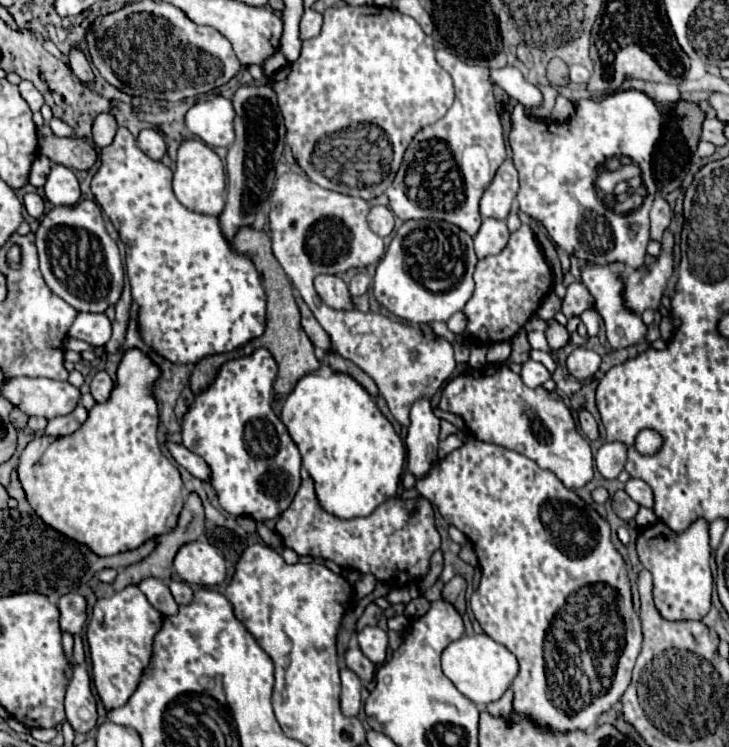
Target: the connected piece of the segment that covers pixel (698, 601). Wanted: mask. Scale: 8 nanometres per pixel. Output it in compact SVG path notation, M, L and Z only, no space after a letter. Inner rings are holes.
M694 519L690 527L682 533L672 531L666 527L666 523L656 521L654 525L640 529L638 541L636 541L636 553L644 569L648 569L654 577L654 603L662 617L670 621L682 621L682 619L702 619L710 609L710 595L712 595L712 571L710 571L710 533L708 533L708 521L706 519Z

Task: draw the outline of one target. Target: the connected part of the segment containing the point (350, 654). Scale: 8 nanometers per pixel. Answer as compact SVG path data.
M358 647L346 651L346 665L348 665L348 669L352 669L364 683L368 683L368 681L372 679L374 663L372 663Z

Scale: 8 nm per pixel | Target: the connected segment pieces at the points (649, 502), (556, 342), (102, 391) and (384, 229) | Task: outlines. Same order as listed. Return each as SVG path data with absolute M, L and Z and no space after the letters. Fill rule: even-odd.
M630 479L630 481L626 483L626 493L628 493L630 499L636 501L638 505L652 509L652 505L654 505L654 493L652 493L650 485L644 483L642 479Z
M550 319L550 321L548 321L548 325L550 325L550 329L546 331L546 339L548 339L550 347L552 347L554 351L558 351L558 349L566 347L566 345L568 345L568 341L570 341L570 333L566 331L566 327L558 325L554 319Z
M100 371L94 375L94 379L90 383L90 391L92 391L92 397L96 399L96 403L108 401L112 389L114 389L114 381L110 379L110 375L106 371Z
M376 205L368 213L368 225L376 235L388 237L392 233L392 229L394 229L394 215L392 215L392 211L388 207Z

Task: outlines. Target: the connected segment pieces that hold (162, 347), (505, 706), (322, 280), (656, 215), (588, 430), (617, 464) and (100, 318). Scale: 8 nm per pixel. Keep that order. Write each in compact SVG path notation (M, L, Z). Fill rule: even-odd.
M118 127L114 141L100 151L100 167L92 177L96 203L110 219L118 219L120 241L126 247L126 273L132 287L132 299L138 305L138 331L142 341L160 357L194 365L198 359L214 353L228 353L260 337L266 327L266 295L260 273L248 255L238 253L224 237L218 217L188 211L172 191L172 169L162 161L144 155L136 137Z
M508 689L508 691L502 695L502 699L494 701L494 703L488 703L486 709L488 709L488 713L492 713L494 717L510 715L510 711L512 711L512 699L514 699L514 693L512 693L512 689Z
M320 275L320 277L314 279L314 287L316 287L318 295L322 297L322 301L328 307L342 309L342 311L354 309L348 285L340 277L336 277L336 275Z
M656 193L656 201L654 201L654 207L650 211L650 221L652 221L652 227L650 227L650 237L660 241L662 239L662 233L664 229L670 225L672 221L672 207L668 205L668 201L664 199L662 193Z
M580 411L580 429L588 439L598 439L598 423L588 411Z
M612 441L612 443L604 443L594 461L596 461L596 467L600 469L600 473L606 477L606 479L616 479L618 473L624 469L626 465L626 453L628 453L628 447L624 443L618 443L618 441Z
M78 313L70 327L70 337L82 339L90 345L102 347L112 335L110 319L104 313Z

